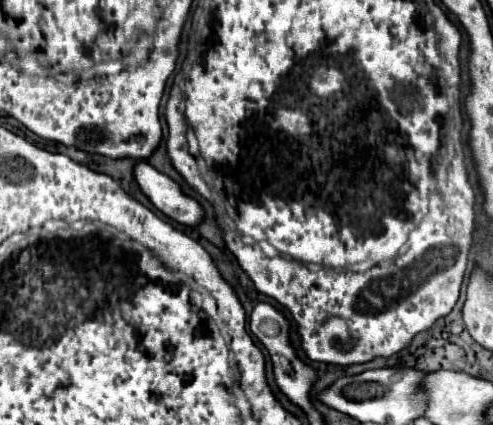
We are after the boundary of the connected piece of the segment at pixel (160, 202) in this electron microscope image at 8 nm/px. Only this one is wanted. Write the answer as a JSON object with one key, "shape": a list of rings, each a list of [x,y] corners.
{"shape":[[[146,160],[134,166],[134,180],[138,182],[142,194],[148,196],[148,200],[164,216],[186,226],[196,226],[202,222],[204,212],[200,204],[194,198],[186,196],[170,176],[158,172]]]}

